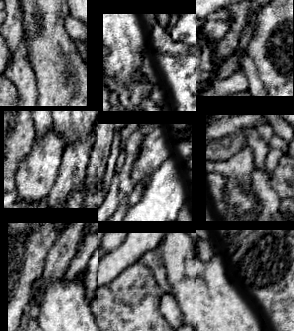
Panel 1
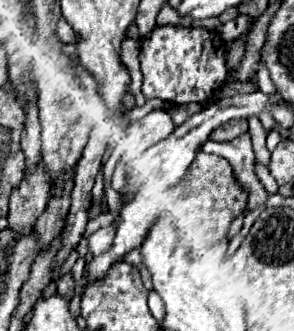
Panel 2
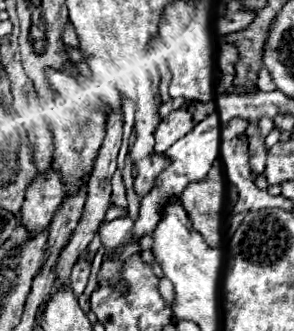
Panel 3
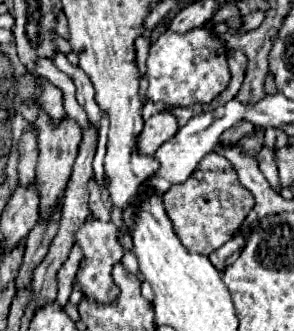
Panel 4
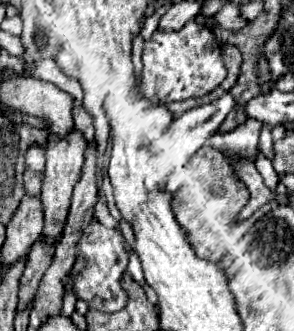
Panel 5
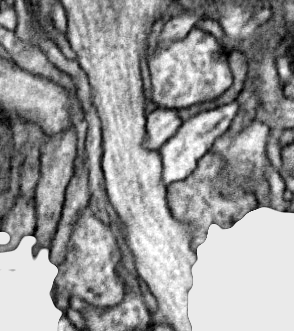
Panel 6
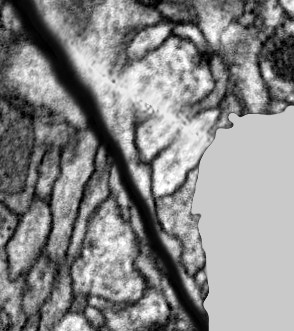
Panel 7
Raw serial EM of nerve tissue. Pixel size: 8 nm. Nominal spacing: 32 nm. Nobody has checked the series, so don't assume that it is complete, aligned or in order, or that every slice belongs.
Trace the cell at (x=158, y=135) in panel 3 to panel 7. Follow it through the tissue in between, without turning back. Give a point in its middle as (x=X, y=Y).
(x=156, y=136)

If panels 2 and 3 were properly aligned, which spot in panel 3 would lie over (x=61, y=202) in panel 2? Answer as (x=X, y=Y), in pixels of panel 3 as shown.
(x=79, y=192)

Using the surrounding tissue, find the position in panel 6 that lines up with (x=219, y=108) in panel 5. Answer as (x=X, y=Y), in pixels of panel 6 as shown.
(x=225, y=114)

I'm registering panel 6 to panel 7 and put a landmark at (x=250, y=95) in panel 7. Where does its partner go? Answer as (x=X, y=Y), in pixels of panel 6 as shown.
(x=266, y=92)

